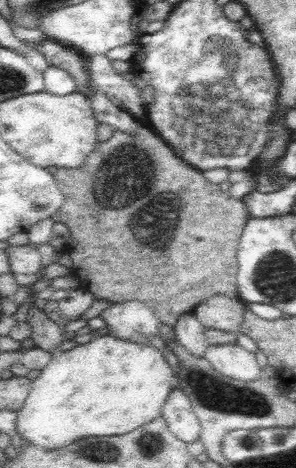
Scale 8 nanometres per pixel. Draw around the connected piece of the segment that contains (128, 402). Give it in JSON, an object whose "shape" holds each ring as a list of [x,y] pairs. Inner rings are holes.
{"shape":[[[113,334],[105,336],[94,337],[91,341],[78,344],[71,350],[56,352],[52,355],[52,359],[49,364],[40,370],[39,376],[31,382],[31,390],[23,402],[23,406],[17,410],[17,434],[21,438],[29,439],[29,443],[35,443],[43,447],[43,449],[51,450],[57,447],[64,447],[65,445],[71,444],[73,440],[79,440],[79,438],[85,438],[85,436],[115,436],[125,434],[143,426],[145,423],[155,420],[157,417],[161,417],[163,405],[167,402],[169,394],[172,392],[171,380],[174,376],[174,372],[169,367],[167,360],[163,357],[163,354],[159,351],[159,348],[151,345],[150,342],[140,339],[137,336],[133,339],[121,339],[115,337]]]}

